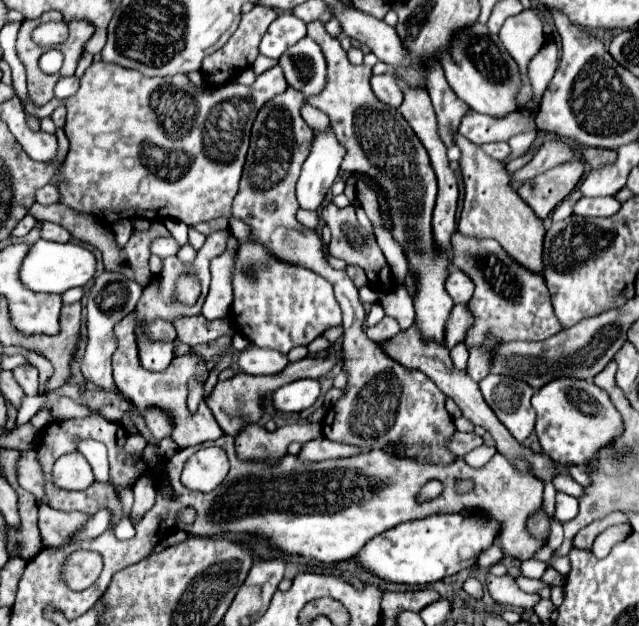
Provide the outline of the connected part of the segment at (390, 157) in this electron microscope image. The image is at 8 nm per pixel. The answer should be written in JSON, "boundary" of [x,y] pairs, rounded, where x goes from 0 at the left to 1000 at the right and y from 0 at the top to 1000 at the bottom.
{"boundary":[[[495,32],[482,38],[482,58],[491,61],[513,99],[513,118],[510,118],[510,137],[501,150],[485,153],[482,166],[491,173],[510,179],[520,195],[520,211],[526,214],[529,227],[541,236],[538,256],[535,256],[535,275],[545,278],[573,278],[595,291],[598,304],[607,310],[607,326],[613,335],[613,374],[617,380],[632,393],[632,403],[638,409],[645,435],[657,441],[657,454],[651,463],[648,489],[651,489],[651,521],[667,540],[679,540],[692,546],[695,518],[701,511],[701,498],[707,495],[710,479],[695,460],[701,431],[701,409],[682,409],[682,399],[676,396],[676,335],[682,319],[682,281],[670,252],[667,236],[660,236],[660,227],[642,204],[642,198],[632,192],[632,185],[607,173],[604,166],[595,166],[588,160],[582,141],[579,141],[579,121],[582,109],[567,102],[554,105],[541,83],[535,80],[529,61],[520,61],[507,48],[507,35]]]}

